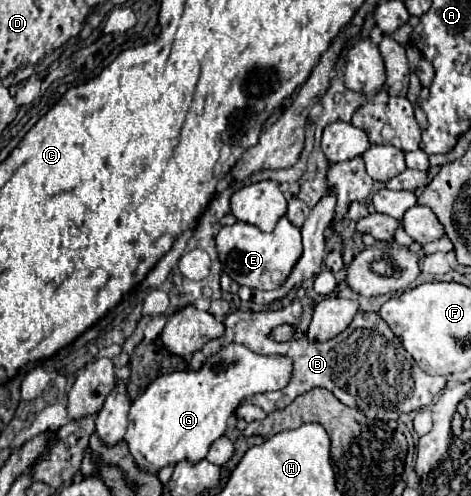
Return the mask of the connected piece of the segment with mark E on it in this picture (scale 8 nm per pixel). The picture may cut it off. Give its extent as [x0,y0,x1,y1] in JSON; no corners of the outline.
[217,217,301,289]

